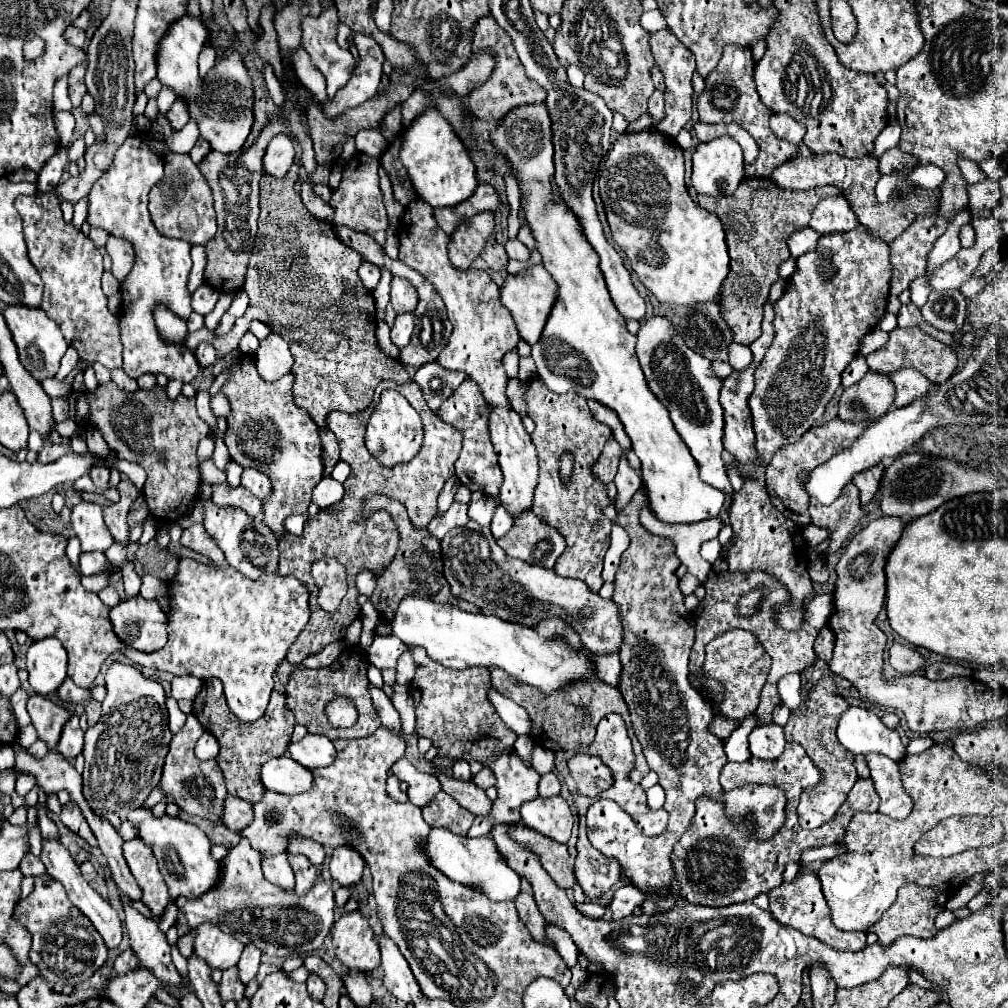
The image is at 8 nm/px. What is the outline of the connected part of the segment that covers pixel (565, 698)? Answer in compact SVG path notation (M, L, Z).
M491 669L491 683L501 695L513 699L517 705L527 709L527 713L533 721L533 741L551 751L567 751L567 749L579 749L579 747L591 745L595 739L599 721L609 713L623 715L625 723L631 725L629 707L627 707L623 695L619 693L617 687L603 683L601 679L593 679L591 683L575 683L573 687L565 687L563 691L557 691L549 697L539 693L531 685L517 683L517 679L513 679L511 675L507 675L501 669Z

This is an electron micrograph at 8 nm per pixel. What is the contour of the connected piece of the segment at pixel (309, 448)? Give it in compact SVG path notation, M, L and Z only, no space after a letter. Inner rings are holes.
M243 357L241 363L233 367L231 377L221 387L223 393L231 399L233 407L225 433L225 445L235 463L261 469L271 479L273 491L263 501L263 513L267 527L277 535L277 539L283 539L283 535L287 533L287 517L307 513L313 487L323 477L321 443L315 421L307 415L307 411L295 407L291 387L291 373L275 383L265 383L263 379L259 379L255 363L249 357Z

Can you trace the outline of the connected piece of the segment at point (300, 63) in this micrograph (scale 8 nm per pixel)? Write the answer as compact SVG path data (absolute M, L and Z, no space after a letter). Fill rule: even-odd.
M299 49L293 57L293 65L295 65L295 73L297 77L311 89L311 93L319 99L319 101L327 101L327 83L325 77L321 75L321 71L313 65L311 55L305 49Z

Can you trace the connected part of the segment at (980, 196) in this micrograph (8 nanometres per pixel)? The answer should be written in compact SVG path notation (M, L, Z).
M983 181L969 187L971 195L971 211L979 213L981 209L995 209L997 201L1001 199L999 181Z

